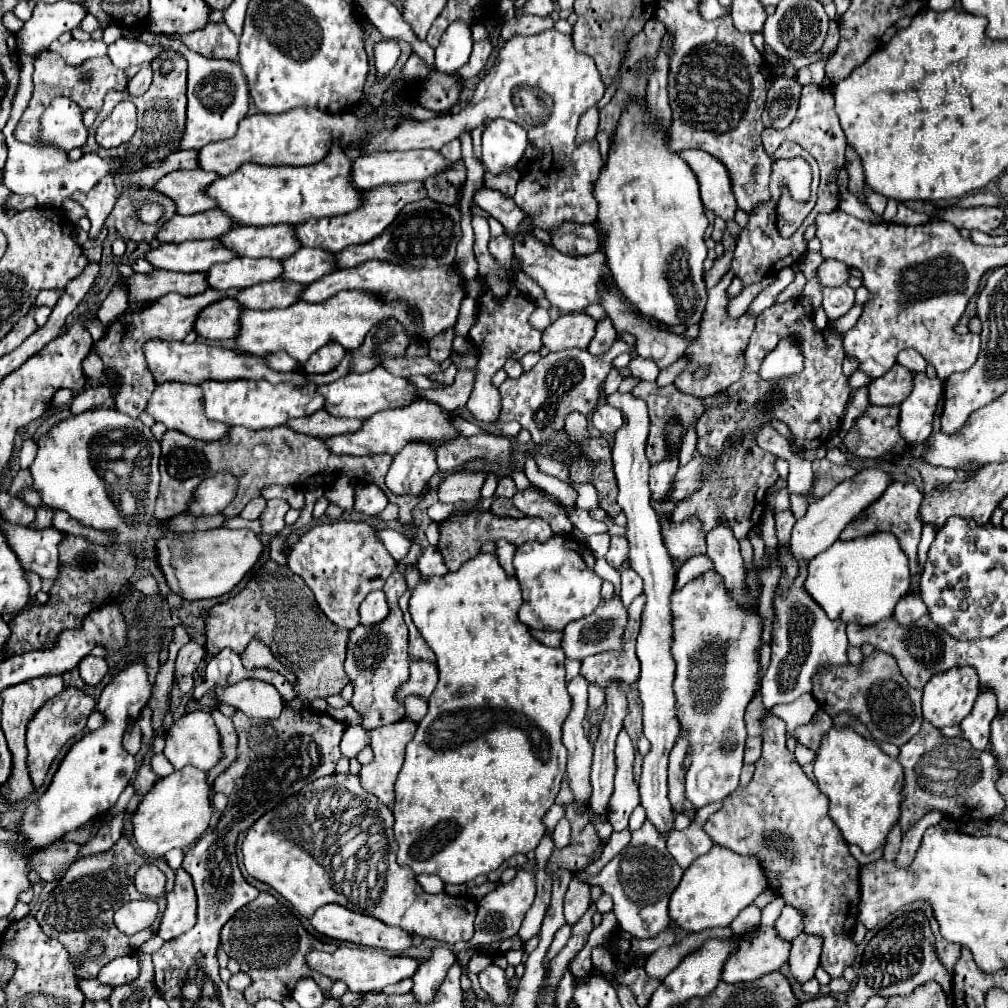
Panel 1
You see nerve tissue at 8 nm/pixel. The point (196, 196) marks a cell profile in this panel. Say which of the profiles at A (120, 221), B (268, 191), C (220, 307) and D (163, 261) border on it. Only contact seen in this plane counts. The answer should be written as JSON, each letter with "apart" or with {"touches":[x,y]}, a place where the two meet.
{"A":{"touches":[167,196]},"B":{"touches":[211,196]},"C":"apart","D":"apart"}

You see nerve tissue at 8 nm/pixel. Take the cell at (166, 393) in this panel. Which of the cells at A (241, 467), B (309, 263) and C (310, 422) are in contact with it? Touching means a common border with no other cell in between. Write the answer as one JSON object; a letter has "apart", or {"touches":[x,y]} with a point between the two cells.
{"A":{"touches":[199,439]},"B":"apart","C":"apart"}

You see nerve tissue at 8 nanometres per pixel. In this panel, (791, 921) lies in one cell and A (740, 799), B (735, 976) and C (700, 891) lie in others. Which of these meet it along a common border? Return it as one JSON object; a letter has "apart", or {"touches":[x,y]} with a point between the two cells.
{"A":{"touches":[800,912]},"B":{"touches":[779,935]},"C":"apart"}

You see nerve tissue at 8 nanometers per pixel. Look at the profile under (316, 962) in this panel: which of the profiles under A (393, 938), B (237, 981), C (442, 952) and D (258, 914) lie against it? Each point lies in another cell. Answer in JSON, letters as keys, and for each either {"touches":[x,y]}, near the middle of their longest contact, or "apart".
{"A":{"touches":[381,950]},"B":"apart","C":{"touches":[415,971]},"D":{"touches":[316,969]}}

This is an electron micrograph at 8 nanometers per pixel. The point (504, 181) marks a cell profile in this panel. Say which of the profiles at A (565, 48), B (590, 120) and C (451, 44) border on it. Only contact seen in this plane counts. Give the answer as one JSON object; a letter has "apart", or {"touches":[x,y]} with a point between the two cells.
{"A":{"touches":[516,183]},"B":"apart","C":"apart"}

